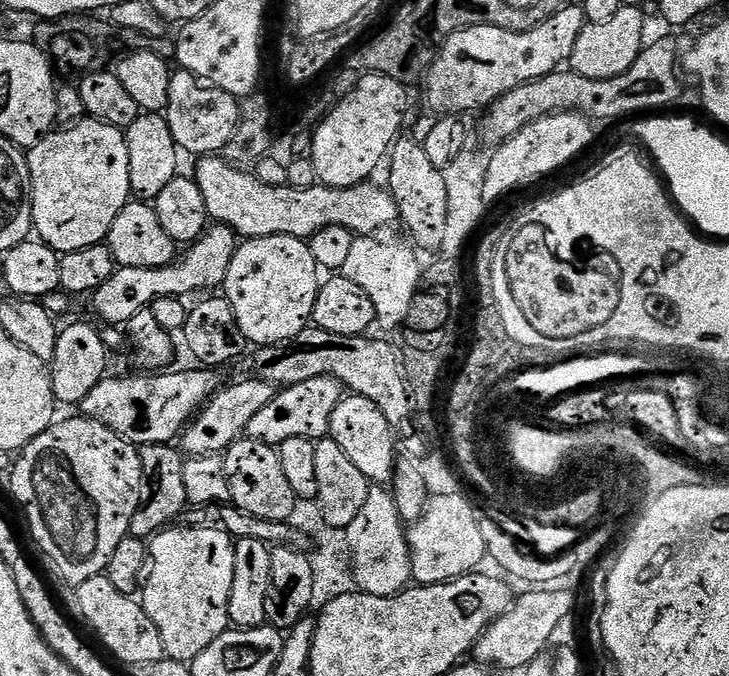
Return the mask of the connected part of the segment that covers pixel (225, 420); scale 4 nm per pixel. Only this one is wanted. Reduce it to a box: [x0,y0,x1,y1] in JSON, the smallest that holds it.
[182,379,277,456]

